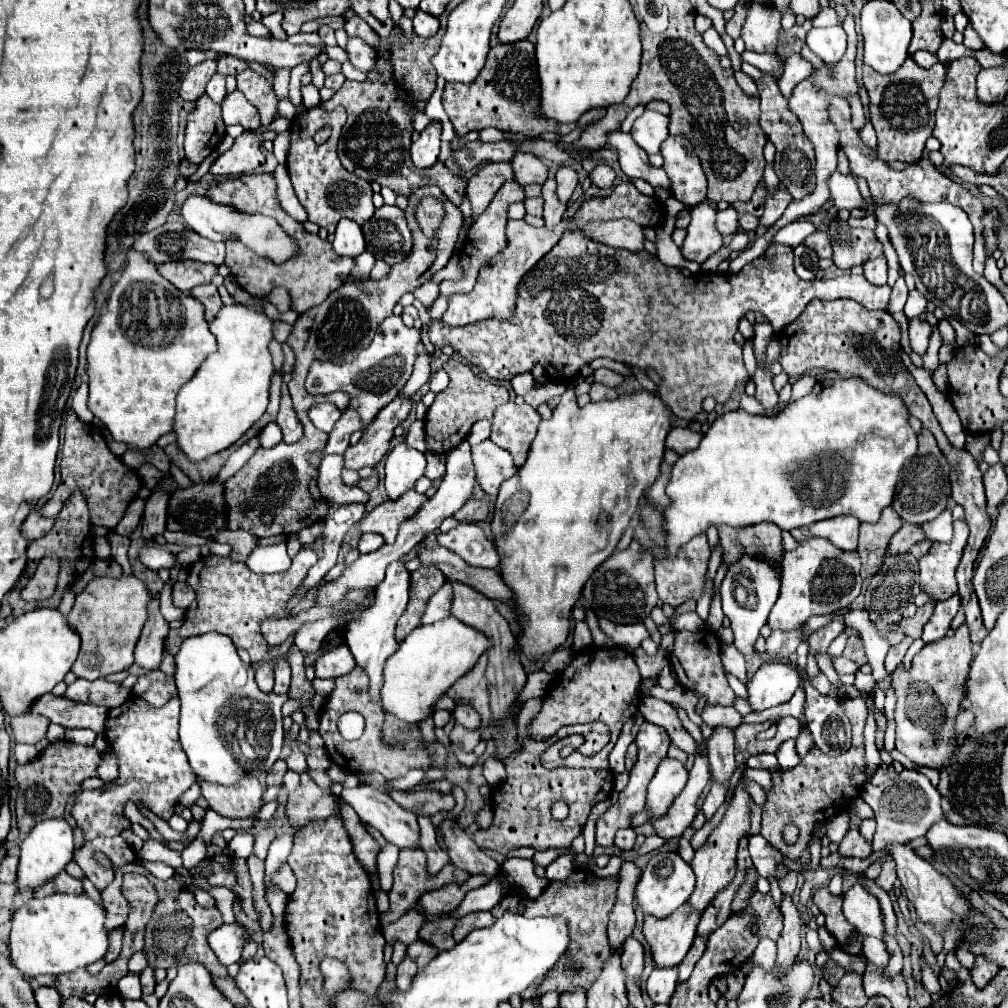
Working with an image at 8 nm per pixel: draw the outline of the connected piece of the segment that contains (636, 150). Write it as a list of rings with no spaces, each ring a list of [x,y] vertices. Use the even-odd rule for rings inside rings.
[[[607,132],[607,146],[615,148],[619,154],[619,166],[629,178],[643,178],[647,180],[653,188],[655,186],[665,186],[667,184],[667,174],[661,168],[653,168],[647,160],[647,154],[643,148],[637,146],[637,142],[631,138],[629,132]]]

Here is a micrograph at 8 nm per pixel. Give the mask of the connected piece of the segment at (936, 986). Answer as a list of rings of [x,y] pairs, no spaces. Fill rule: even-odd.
[[[921,958],[921,966],[923,966],[923,978],[921,978],[921,982],[923,982],[925,990],[931,992],[931,994],[941,994],[941,984],[939,984],[937,976],[933,974],[933,970],[927,966],[925,958]]]

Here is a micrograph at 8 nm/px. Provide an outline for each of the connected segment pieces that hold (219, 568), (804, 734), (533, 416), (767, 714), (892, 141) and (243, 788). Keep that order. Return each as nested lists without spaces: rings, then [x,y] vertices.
[[[303,548],[295,558],[287,572],[281,574],[255,574],[247,568],[245,562],[235,562],[231,558],[221,558],[217,554],[209,554],[189,568],[187,584],[195,588],[197,594],[197,610],[185,612],[183,626],[177,630],[169,630],[165,640],[165,650],[169,654],[177,654],[183,640],[197,634],[221,632],[233,640],[237,648],[245,648],[251,656],[251,662],[263,662],[269,652],[269,644],[261,634],[261,622],[269,618],[287,618],[289,610],[287,602],[297,594],[303,584],[309,568],[317,562],[317,552],[313,548]]]
[[[803,724],[801,726],[801,732],[799,732],[799,736],[795,738],[795,742],[797,742],[797,754],[799,754],[799,758],[805,758],[805,754],[807,754],[807,748],[811,748],[815,742],[813,742],[813,736],[811,736],[811,732],[809,732],[809,728]]]
[[[515,402],[501,404],[495,410],[491,440],[497,446],[509,450],[515,464],[521,466],[527,460],[527,452],[537,434],[539,422],[541,422],[539,412],[529,404]]]
[[[799,688],[793,698],[781,706],[775,706],[761,712],[753,712],[743,717],[743,723],[762,723],[775,717],[793,716],[805,720],[805,690]]]
[[[911,58],[903,62],[903,66],[891,76],[883,76],[863,66],[863,86],[869,94],[869,120],[877,130],[877,152],[885,162],[919,162],[921,152],[925,148],[925,140],[931,136],[935,124],[935,110],[939,102],[939,92],[945,84],[947,68],[945,64],[935,64],[925,70],[917,66]]]
[[[243,780],[239,788],[227,788],[219,784],[203,784],[203,798],[217,814],[225,818],[259,818],[263,808],[263,786],[259,780]]]

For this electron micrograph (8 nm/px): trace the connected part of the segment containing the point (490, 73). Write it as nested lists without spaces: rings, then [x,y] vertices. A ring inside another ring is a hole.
[[[519,40],[513,44],[495,44],[489,50],[487,64],[473,84],[455,84],[447,82],[443,92],[443,106],[451,124],[459,136],[465,136],[471,130],[483,128],[499,128],[509,132],[525,132],[527,136],[537,136],[541,132],[559,132],[559,124],[551,118],[539,114],[541,92],[539,92],[539,76],[537,76],[537,60],[535,60],[535,44],[529,40]],[[533,102],[533,114],[525,116],[523,104]]]

